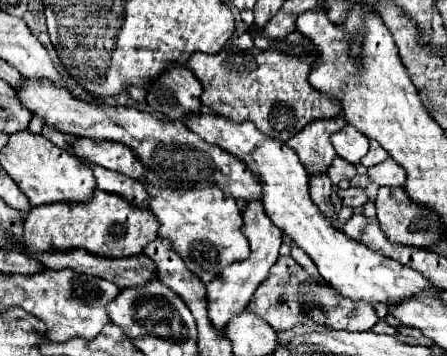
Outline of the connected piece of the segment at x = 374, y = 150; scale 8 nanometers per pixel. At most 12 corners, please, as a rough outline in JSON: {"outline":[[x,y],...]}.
{"outline":[[369,141],[369,153],[361,165],[371,167],[389,157],[377,141]]}

